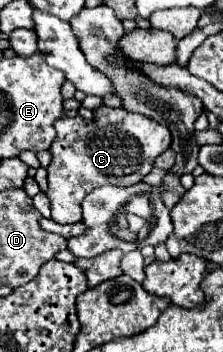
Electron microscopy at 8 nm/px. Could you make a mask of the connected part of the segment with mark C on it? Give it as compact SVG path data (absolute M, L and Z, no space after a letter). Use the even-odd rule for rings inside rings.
M102 106L98 110L94 110L94 118L86 120L82 116L62 116L56 124L56 140L50 146L50 154L52 154L52 162L48 166L48 190L46 196L50 200L50 210L52 210L52 218L60 224L74 224L78 220L82 220L82 200L86 194L90 194L94 188L104 186L104 184L112 184L112 186L132 186L136 182L140 182L152 168L154 168L154 160L158 154L162 154L168 146L170 146L170 132L166 130L166 126L154 122L152 118L146 118L142 114L134 114L128 110L120 110L120 108L110 108L110 106Z

